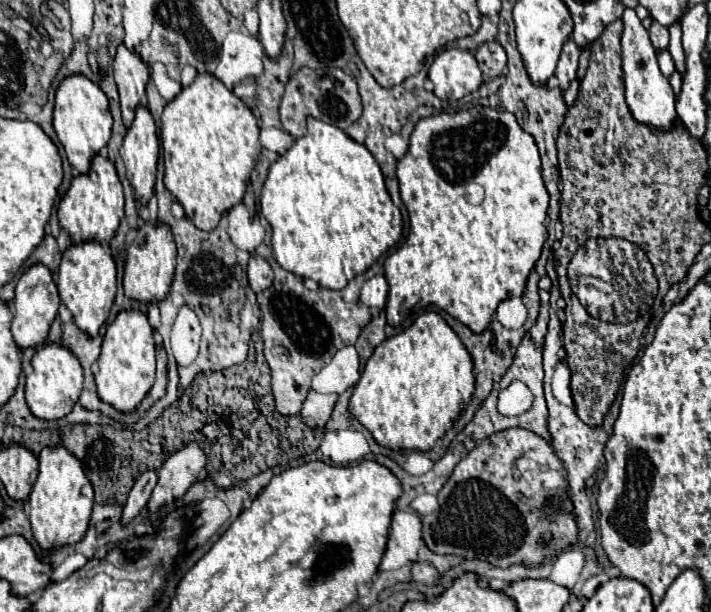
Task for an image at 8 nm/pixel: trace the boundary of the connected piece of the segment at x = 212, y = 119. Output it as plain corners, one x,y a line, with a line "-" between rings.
198,75
162,113
164,185
202,231
216,229
222,213
242,201
250,171
260,155
258,121
214,75

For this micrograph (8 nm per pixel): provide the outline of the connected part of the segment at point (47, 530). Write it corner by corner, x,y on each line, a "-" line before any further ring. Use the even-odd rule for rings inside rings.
64,447
42,449
40,473
28,497
30,527
42,553
48,555
50,549
60,549
64,545
74,545
82,541
88,529
92,507
94,507
94,491
80,463
76,463
76,459
72,459
72,455
64,451

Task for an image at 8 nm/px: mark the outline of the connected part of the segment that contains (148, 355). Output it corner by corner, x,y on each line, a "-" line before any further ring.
140,311
118,313
114,323
108,325
102,341
102,353
98,359
98,373
96,373
98,399
122,413
132,413
154,385
154,371
156,371
154,357
156,357
154,331
148,323
148,317

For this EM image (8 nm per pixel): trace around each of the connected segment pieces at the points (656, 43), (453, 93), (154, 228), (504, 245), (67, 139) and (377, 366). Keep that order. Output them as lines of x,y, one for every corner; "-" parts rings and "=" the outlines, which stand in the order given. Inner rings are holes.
654,21
652,27
650,27
650,41
652,41
652,47
656,49
656,53
666,51
668,49
668,41
670,41
668,29
666,27
660,27
660,23
=
446,49
438,53
428,69
428,79
434,83
434,95
438,99
446,97
448,101
458,101
482,85
474,55
462,49
=
146,223
138,229
136,239
128,245
128,259
124,265
124,293
138,303
160,303
168,297
176,269
176,245
166,225
=
474,107
474,109
468,109
468,111
458,111
454,115
440,113
436,117
426,117
426,119
420,119
418,125
414,127
414,133
410,137
410,149
408,149
406,157
398,161
396,175
398,175
398,181
400,181
402,203
406,205
408,215
410,215
410,233
408,233
406,243
402,247
398,247
398,251
392,253
384,261
384,277
388,281
388,301
386,301
388,325
398,327
402,323
402,319
414,307
436,305
438,309
446,311
448,315
452,315
454,319
458,319
460,323
470,327
474,333
482,333
490,325
492,315
496,313
496,307
498,307
500,301
522,295
528,273
532,271
534,263
538,261
542,245
548,239
548,231
546,231
546,225
544,225
546,209
548,209
548,191
546,191
542,175
540,175
540,155
538,155
538,147
536,147
532,135
528,135
526,131
520,129
520,125
516,123
516,117
512,113
490,109
490,107
-
474,185
480,185
482,191
484,191
480,201
470,199
470,187
474,187
=
72,75
60,83
56,91
56,105
54,105
54,131
64,147
70,165
78,173
86,175
92,157
98,155
102,147
108,145
112,131
112,115
108,109
108,99
100,91
100,87
96,87
96,83
84,79
84,75
=
430,311
420,315
406,331
386,339
374,349
372,357
366,361
358,385
354,387
348,409
372,433
378,445
392,451
414,449
424,453
430,451
434,447
434,441
440,439
464,413
470,403
472,391
474,367
472,359
468,359
468,351
464,351
458,335
444,323
444,319
438,313

